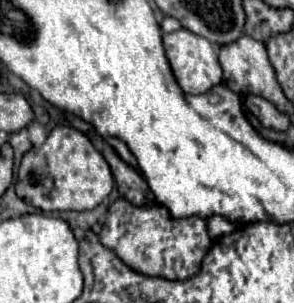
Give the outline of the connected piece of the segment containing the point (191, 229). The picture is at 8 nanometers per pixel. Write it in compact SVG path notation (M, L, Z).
M117 198L107 212L107 222L101 230L101 244L117 254L123 264L145 276L159 276L167 280L187 280L199 272L203 254L211 246L207 224L193 216L175 220L165 206L133 206Z

